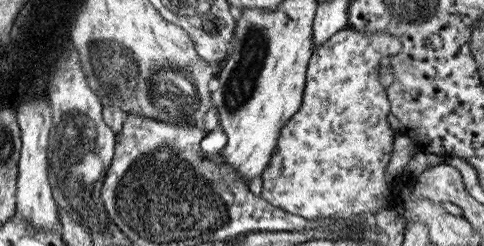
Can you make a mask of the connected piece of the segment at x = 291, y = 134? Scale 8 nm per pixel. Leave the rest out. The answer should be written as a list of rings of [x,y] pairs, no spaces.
[[[346,28],[335,33],[327,43],[316,47],[307,67],[303,103],[290,120],[281,128],[275,153],[270,157],[263,179],[261,197],[276,208],[294,213],[305,219],[319,217],[349,217],[364,214],[377,215],[383,204],[399,208],[393,199],[393,188],[398,180],[387,180],[387,165],[394,151],[395,132],[387,120],[391,110],[387,89],[379,82],[377,69],[386,57],[403,51],[399,39],[391,34],[367,34]]]

